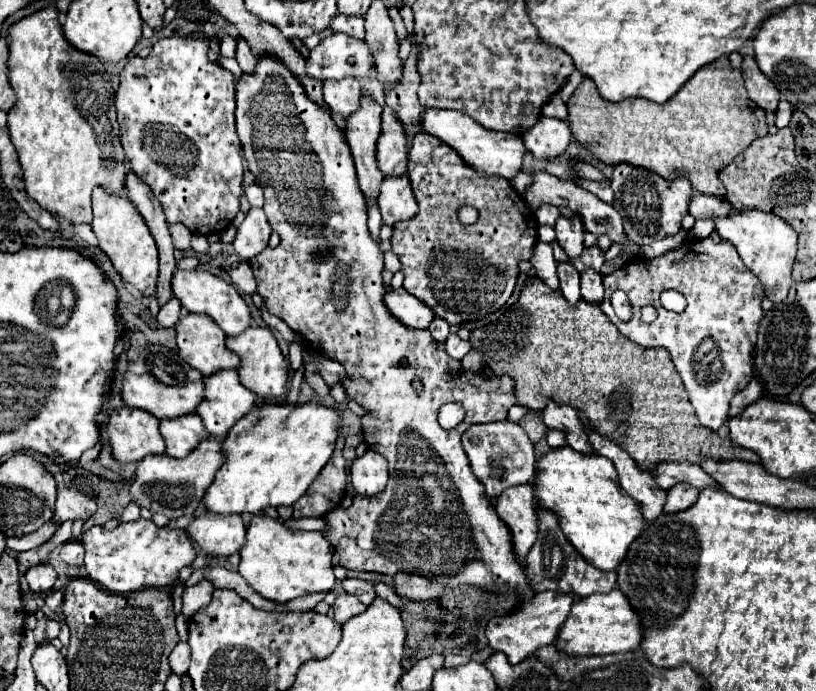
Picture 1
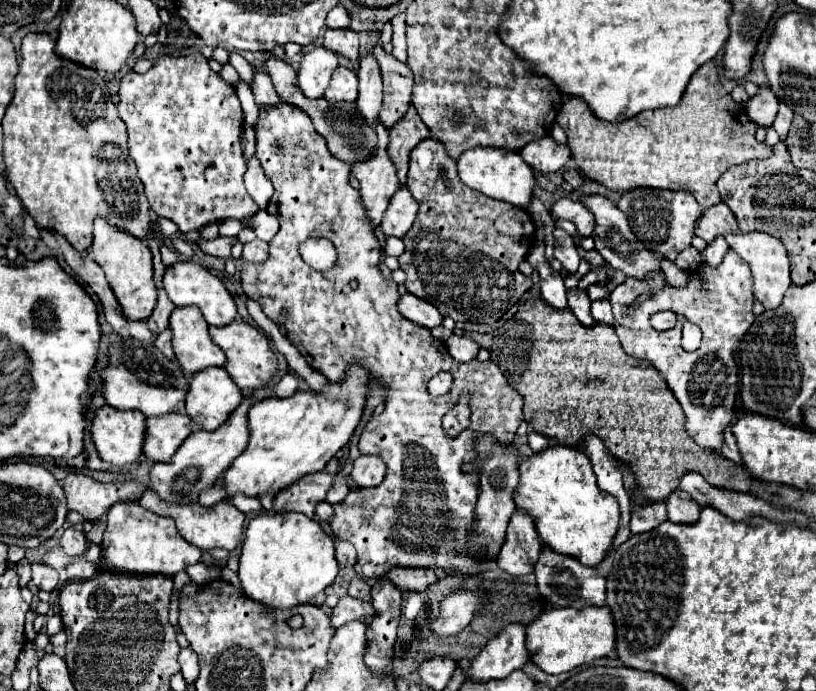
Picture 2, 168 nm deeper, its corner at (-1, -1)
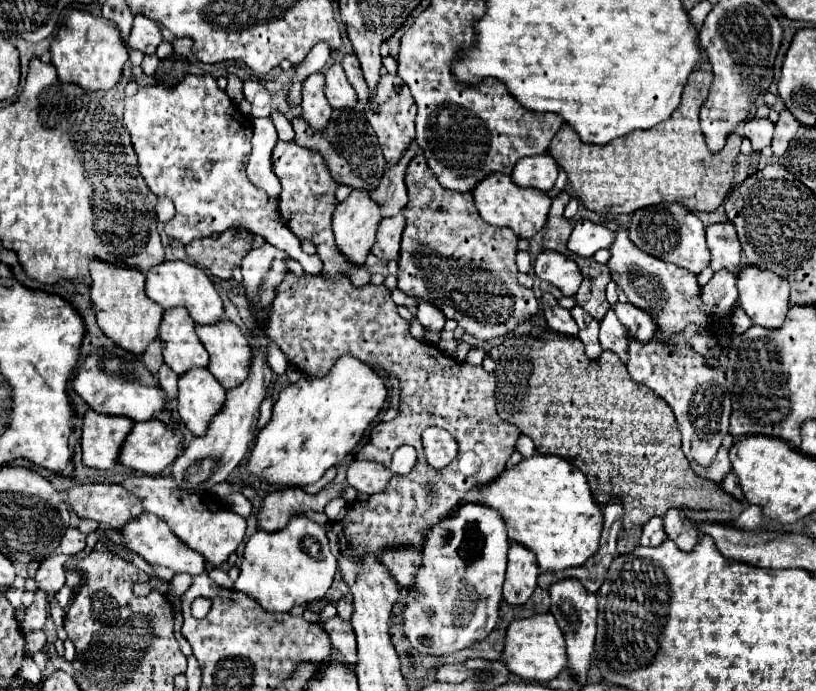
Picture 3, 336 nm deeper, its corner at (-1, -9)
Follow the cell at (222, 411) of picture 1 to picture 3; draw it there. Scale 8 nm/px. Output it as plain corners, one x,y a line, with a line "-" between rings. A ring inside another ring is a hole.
190,369
178,377
178,413
194,435
204,435
210,419
220,411
226,389
208,369

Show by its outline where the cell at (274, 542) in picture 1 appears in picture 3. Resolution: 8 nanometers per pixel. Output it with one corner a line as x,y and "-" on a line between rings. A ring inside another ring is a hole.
296,515
276,533
256,531
244,549
240,577
234,589
254,597
266,611
290,611
294,605
318,601
326,595
336,573
336,557
330,551
326,531
304,515

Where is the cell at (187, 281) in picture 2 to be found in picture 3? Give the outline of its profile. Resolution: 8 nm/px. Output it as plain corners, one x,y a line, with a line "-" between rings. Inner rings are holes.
164,261
160,265
154,265
146,271
146,295
156,301
162,309
172,309
172,307
186,307
194,323
200,325
210,325
216,323
224,309
222,309
222,299
218,297
212,281
208,275
184,261

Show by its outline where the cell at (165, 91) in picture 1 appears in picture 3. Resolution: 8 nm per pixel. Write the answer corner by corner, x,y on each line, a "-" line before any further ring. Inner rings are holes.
188,75
176,87
150,85
140,87
134,97
124,99
124,125
132,137
134,151
138,155
140,173
156,197
172,199
176,213
164,225
168,237
190,243
194,239
210,237
212,233
224,233
228,227
246,227
254,235
264,237
270,245
290,253
304,269
304,273
320,275
323,263
317,254
306,255
300,247
300,239
286,229
278,207
268,203
268,195
250,183
246,175
246,165
250,157
252,123
240,109
230,101
226,91
220,91
216,79
210,75

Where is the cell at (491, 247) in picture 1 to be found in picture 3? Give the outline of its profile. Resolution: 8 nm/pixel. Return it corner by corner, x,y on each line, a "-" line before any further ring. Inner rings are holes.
414,155
406,169
408,205
404,207
406,229
402,233
398,289
416,299
434,303
448,319
454,319
468,335
478,339
496,339
510,333
520,323
538,313
538,301
534,291
522,287
516,281
516,243
518,237
506,227
494,227
482,221
474,207
472,193
456,193
444,189
430,171
424,155

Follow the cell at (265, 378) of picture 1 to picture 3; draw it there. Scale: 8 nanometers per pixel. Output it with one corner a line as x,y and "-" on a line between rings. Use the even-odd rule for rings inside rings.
220,319
212,325
196,325
196,333
210,355
208,371
224,389
240,385
248,375
252,349
238,325
228,319

